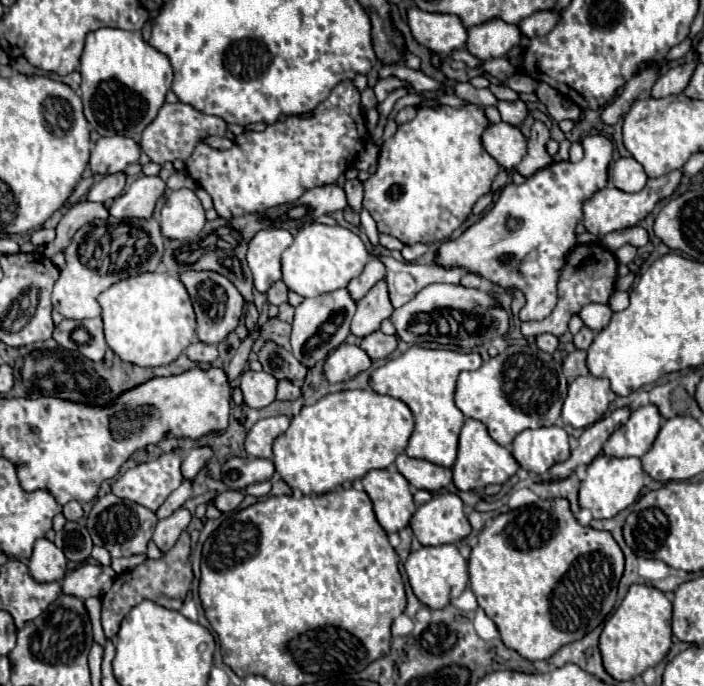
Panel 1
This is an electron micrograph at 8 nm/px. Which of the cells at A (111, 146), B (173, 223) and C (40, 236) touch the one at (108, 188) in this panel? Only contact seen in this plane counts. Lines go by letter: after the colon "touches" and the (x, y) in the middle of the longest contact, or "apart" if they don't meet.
A: touches (108, 174)
B: apart
C: apart

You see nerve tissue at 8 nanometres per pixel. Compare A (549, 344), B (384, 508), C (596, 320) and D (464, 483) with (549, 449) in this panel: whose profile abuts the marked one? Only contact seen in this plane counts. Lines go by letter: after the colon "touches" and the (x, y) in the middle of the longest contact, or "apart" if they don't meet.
A: apart
B: apart
C: apart
D: touches (514, 457)

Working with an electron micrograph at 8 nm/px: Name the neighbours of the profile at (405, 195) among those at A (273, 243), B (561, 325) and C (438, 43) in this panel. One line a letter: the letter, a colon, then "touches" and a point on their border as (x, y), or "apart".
A: apart
B: apart
C: apart

